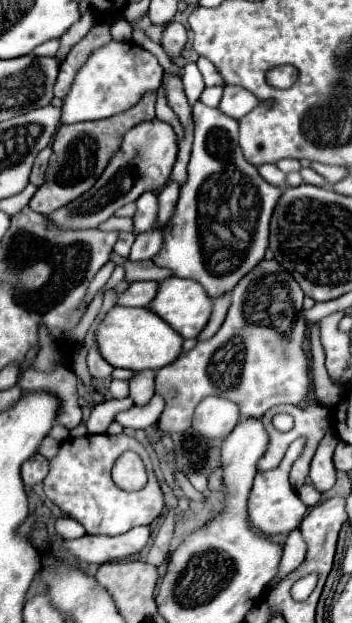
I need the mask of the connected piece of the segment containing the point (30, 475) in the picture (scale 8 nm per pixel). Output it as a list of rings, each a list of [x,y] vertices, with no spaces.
[[[35,455],[35,457],[27,459],[23,463],[23,467],[21,467],[21,479],[23,479],[23,483],[29,485],[29,487],[41,483],[45,479],[45,475],[47,475],[47,465],[49,465],[47,459],[43,459],[41,455]]]

